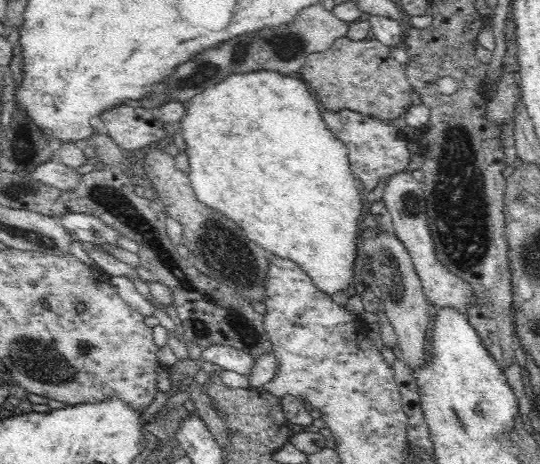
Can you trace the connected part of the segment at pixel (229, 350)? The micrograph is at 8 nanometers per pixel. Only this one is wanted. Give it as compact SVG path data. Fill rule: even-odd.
M212 344L205 348L204 359L224 369L247 376L255 362L255 357L251 353L224 344Z

